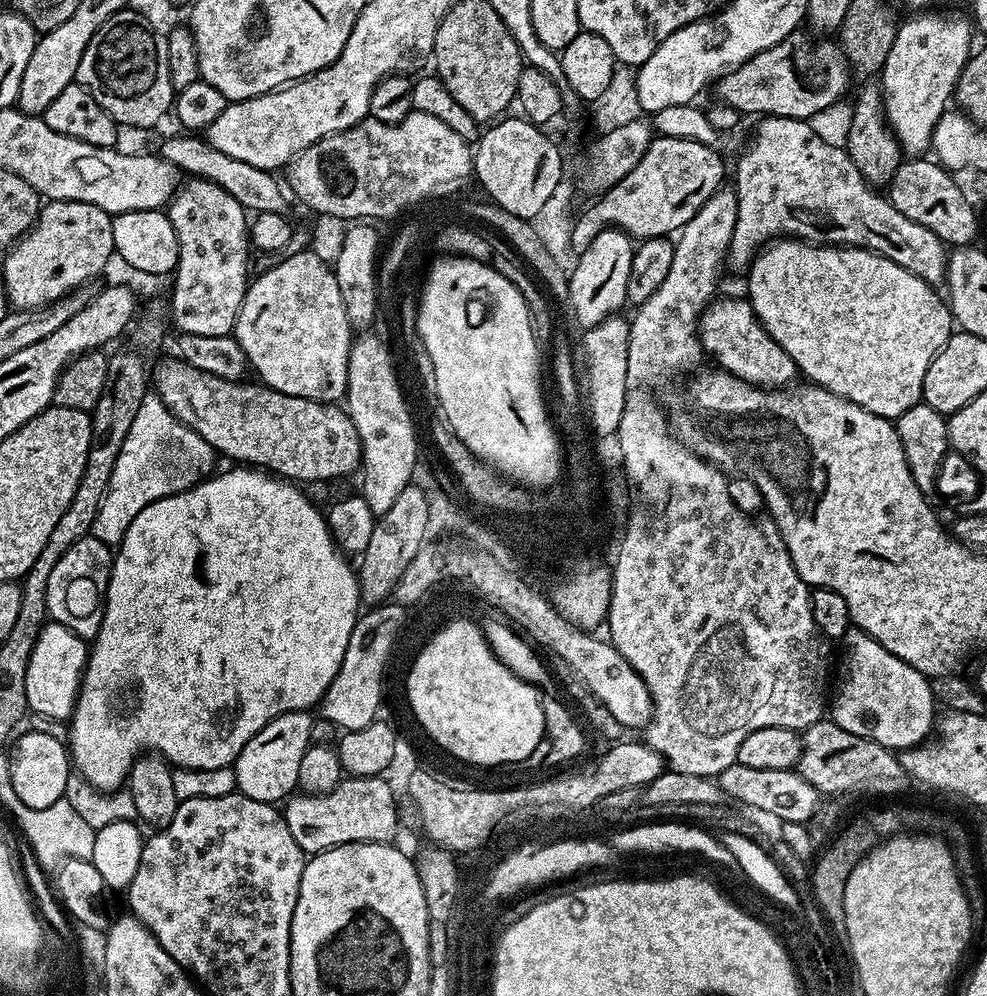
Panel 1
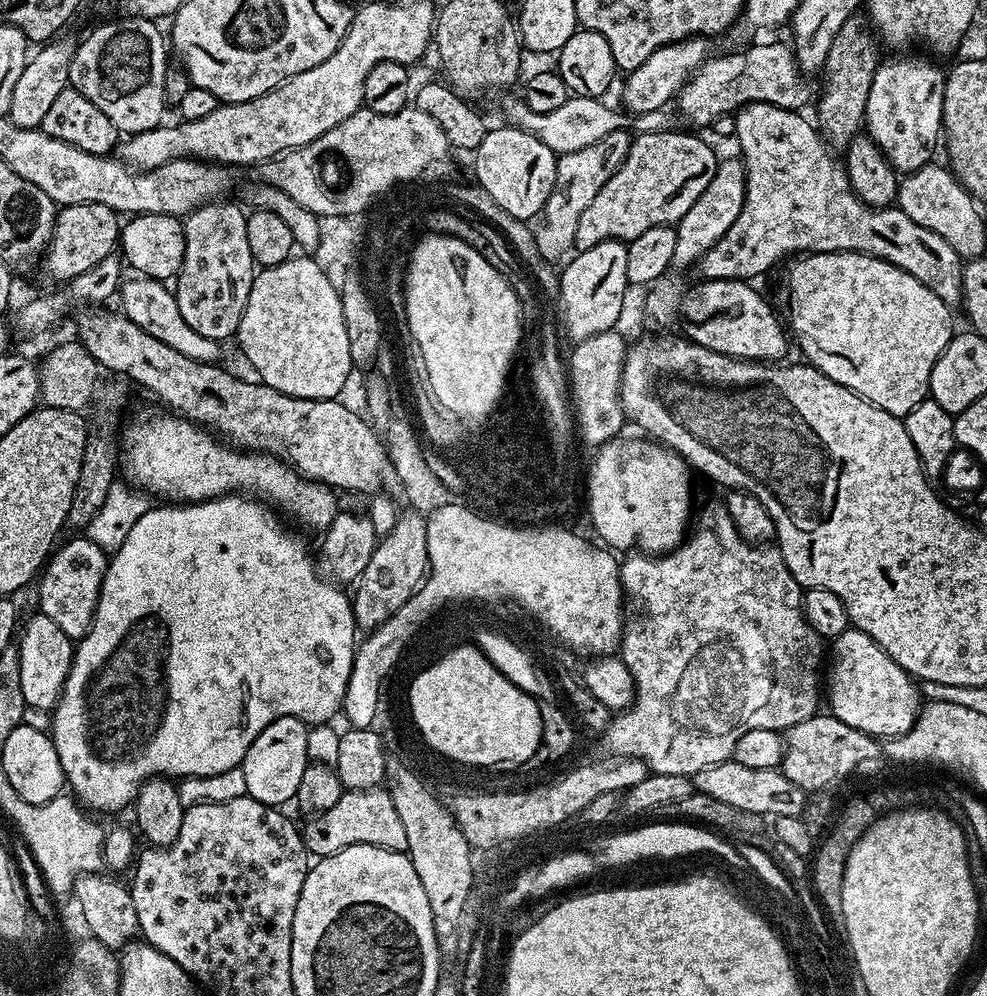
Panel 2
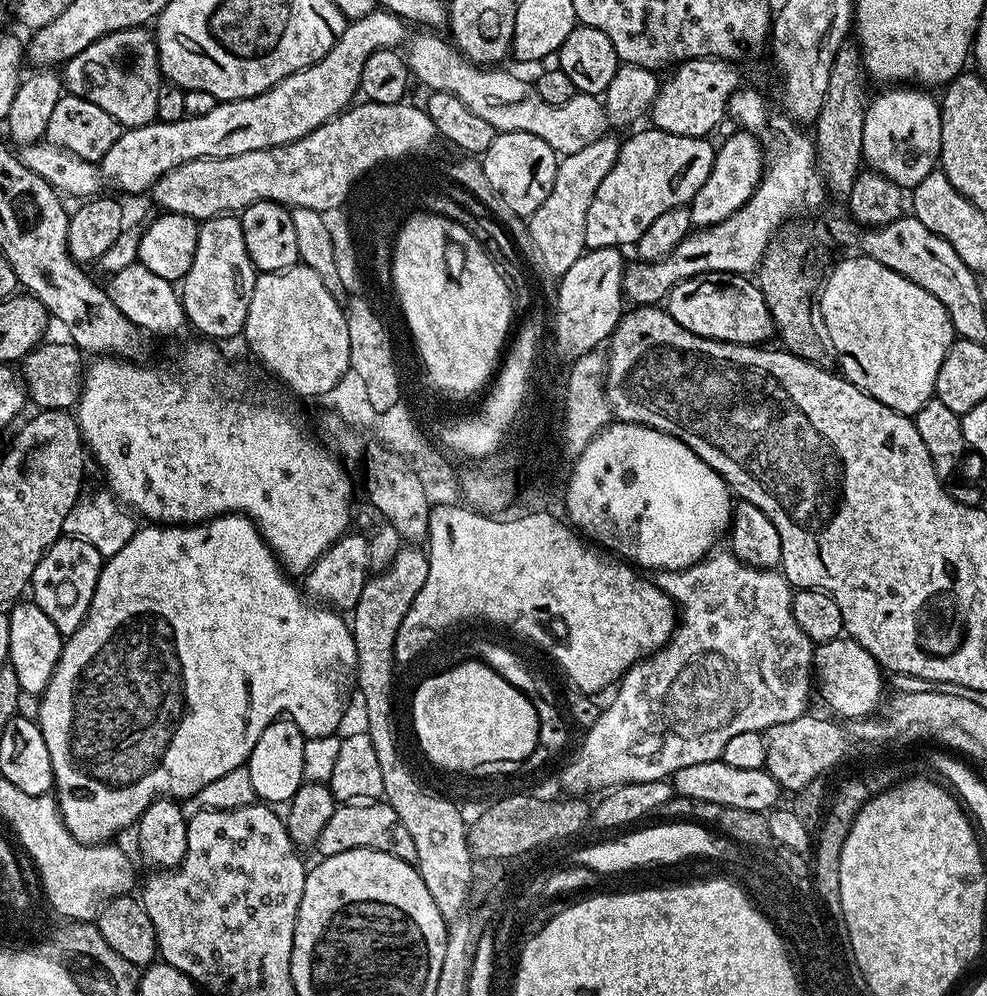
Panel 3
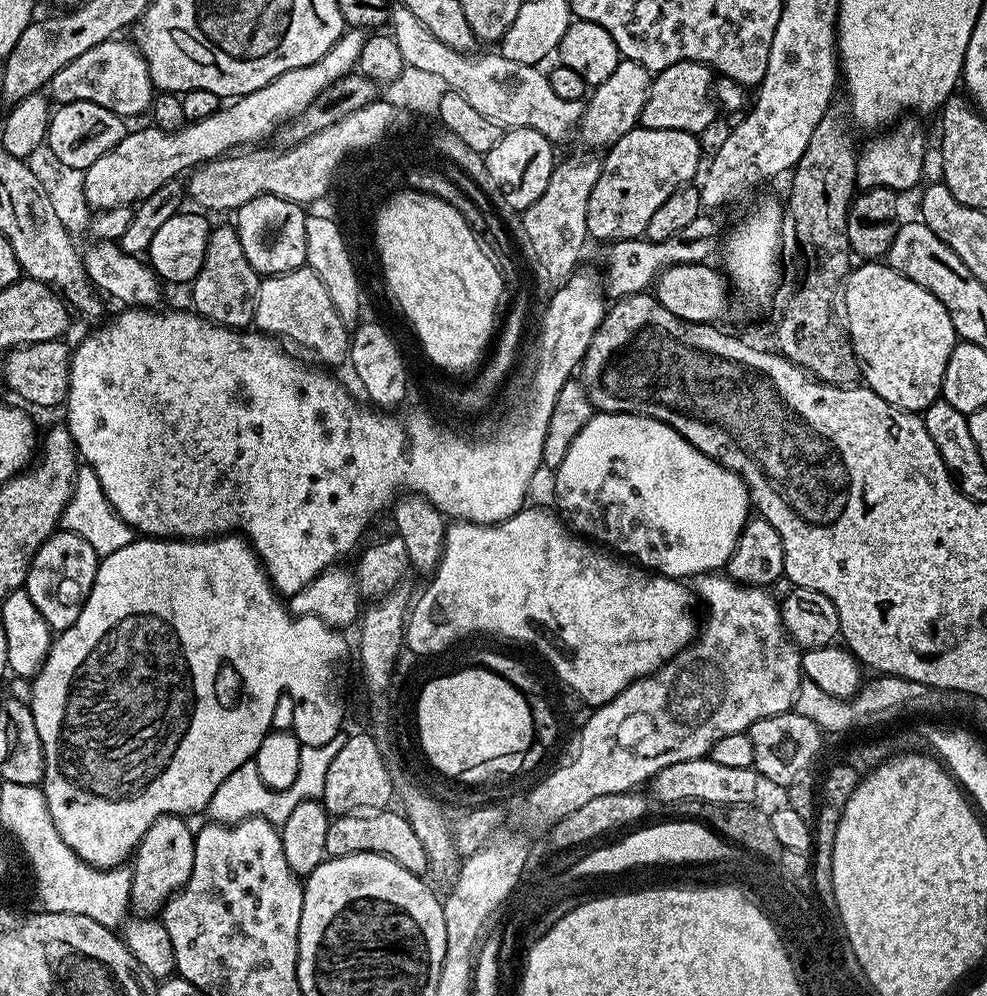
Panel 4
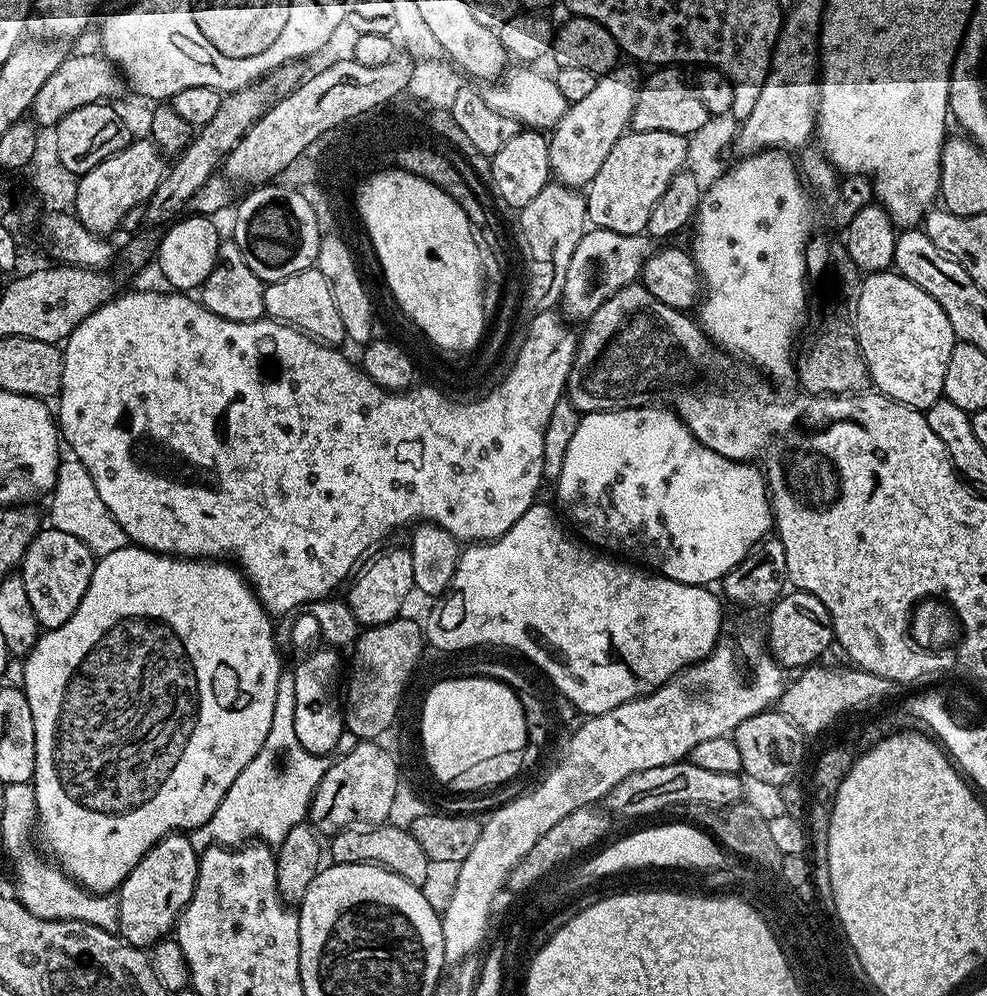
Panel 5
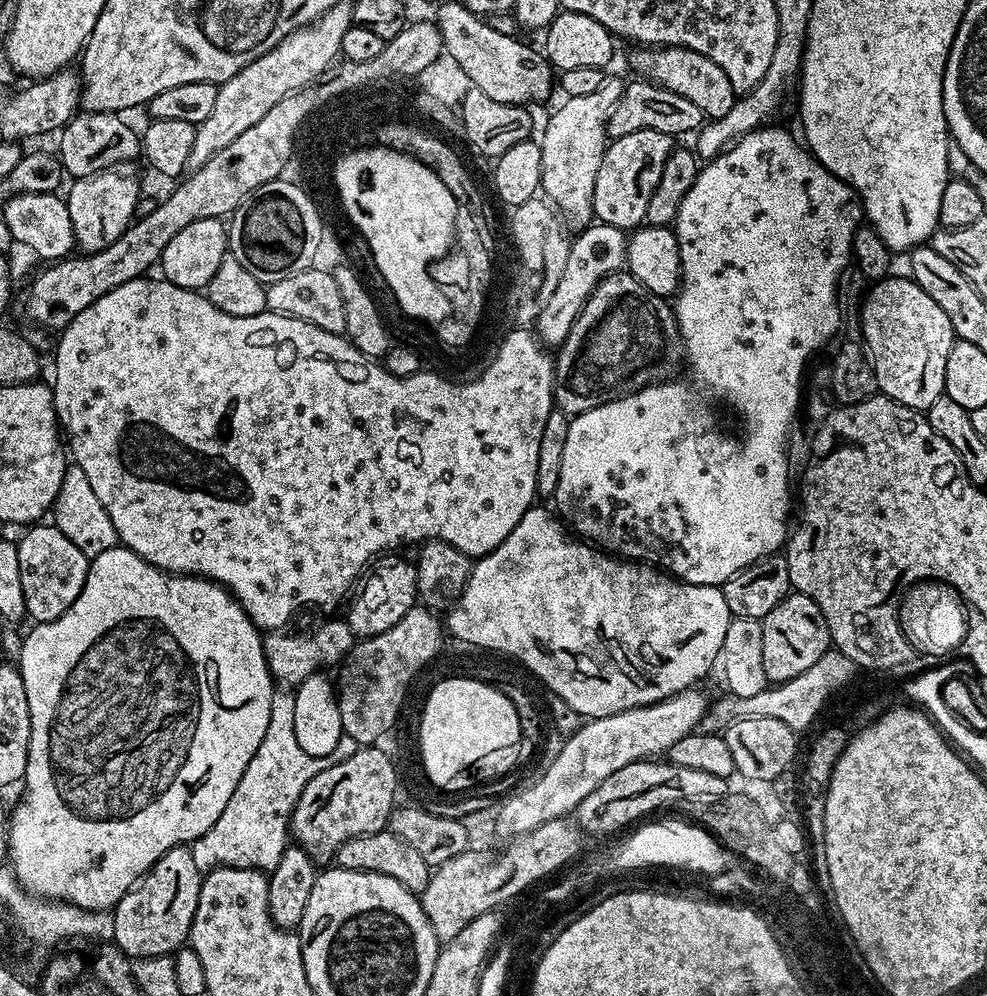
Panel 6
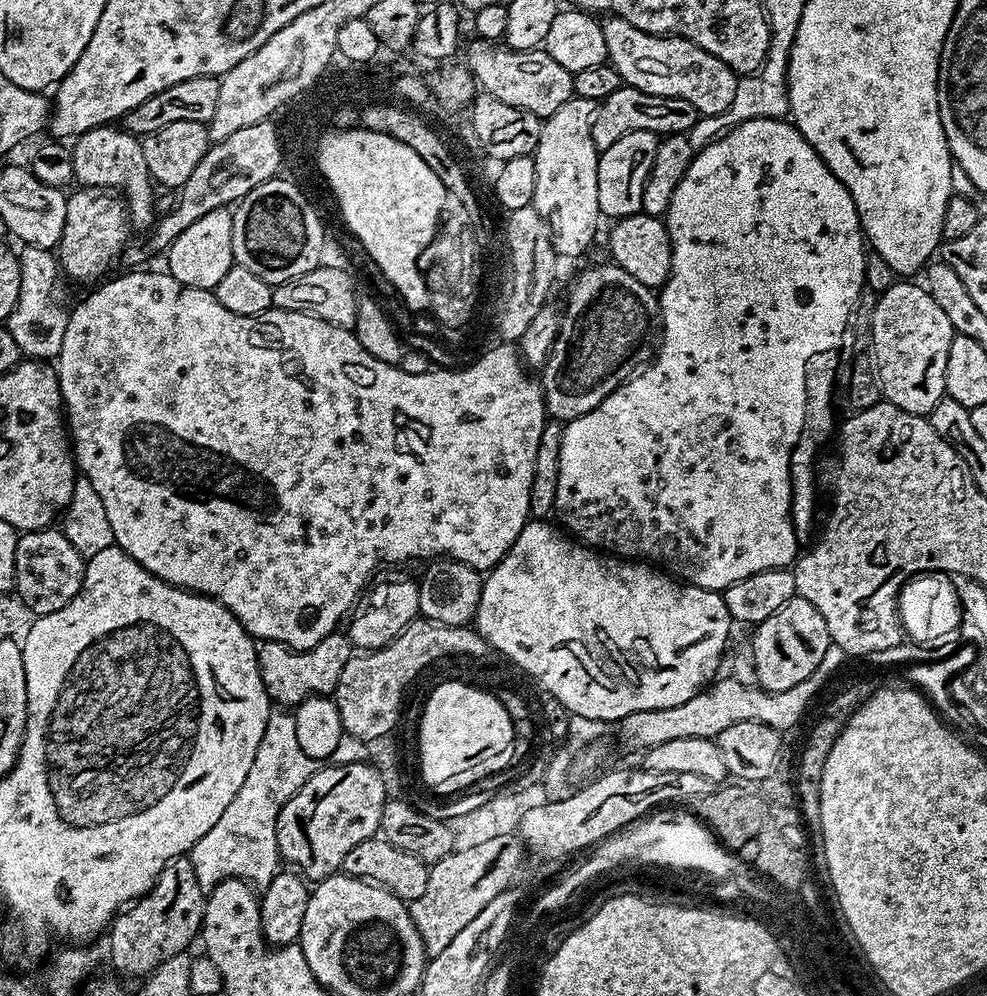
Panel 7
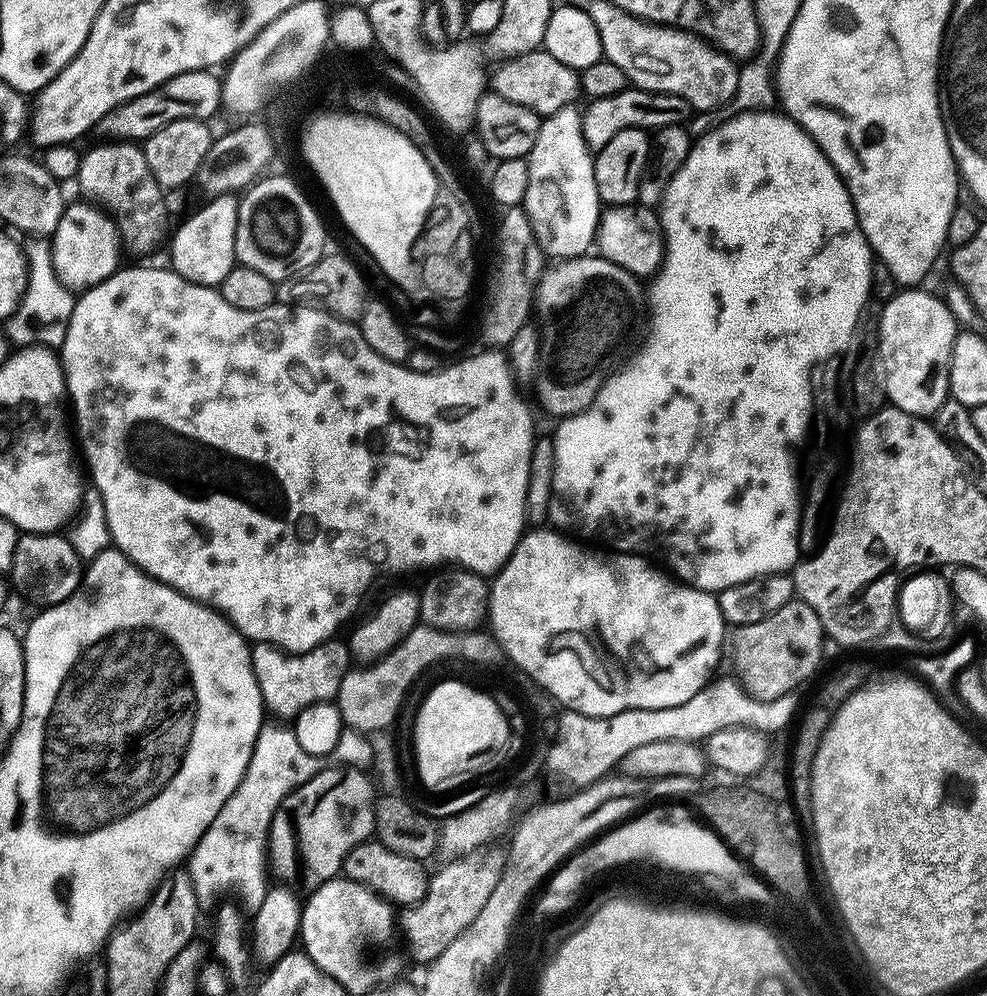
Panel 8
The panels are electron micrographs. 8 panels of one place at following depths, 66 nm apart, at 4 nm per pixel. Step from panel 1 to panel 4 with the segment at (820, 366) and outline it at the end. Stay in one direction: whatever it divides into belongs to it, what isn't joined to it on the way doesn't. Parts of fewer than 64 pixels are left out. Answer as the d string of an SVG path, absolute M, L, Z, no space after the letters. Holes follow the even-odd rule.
M864 262L859 266L853 267L849 271L848 278L842 285L842 308L844 304L845 321L843 320L843 323L846 325L848 340L852 343L856 361L860 363L860 374L863 383L874 394L878 394L878 398L890 402L896 408L905 408L907 412L915 412L917 414L923 413L924 409L929 408L935 400L941 399L940 387L946 374L946 362L950 358L953 346L958 342L958 337L954 330L954 322L950 322L950 314L946 310L946 306L942 306L942 302L938 302L938 298L934 298L934 294L930 294L930 290L922 290L922 286L918 286L918 282L898 274L893 268L889 268L887 263Z

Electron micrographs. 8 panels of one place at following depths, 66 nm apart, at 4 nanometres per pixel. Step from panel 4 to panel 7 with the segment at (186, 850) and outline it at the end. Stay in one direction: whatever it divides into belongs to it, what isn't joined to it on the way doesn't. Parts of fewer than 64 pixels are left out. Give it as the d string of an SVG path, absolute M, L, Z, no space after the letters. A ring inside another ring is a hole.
M177 858L172 860L160 871L152 889L113 919L110 925L110 935L113 942L111 967L116 967L124 976L147 978L152 975L154 969L162 966L162 962L174 958L179 952L188 952L190 948L188 943L195 936L197 939L204 922L205 899L206 890L200 885L194 874L191 859Z

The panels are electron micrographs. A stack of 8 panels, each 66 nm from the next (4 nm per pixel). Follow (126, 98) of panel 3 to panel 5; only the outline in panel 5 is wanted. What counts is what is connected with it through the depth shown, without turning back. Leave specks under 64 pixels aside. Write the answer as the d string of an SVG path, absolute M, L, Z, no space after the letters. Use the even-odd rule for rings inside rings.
M72 54L58 66L46 79L42 88L38 90L30 109L33 121L39 126L56 126L56 124L70 113L84 105L99 103L108 99L122 88L122 77L119 69L111 60L102 54Z

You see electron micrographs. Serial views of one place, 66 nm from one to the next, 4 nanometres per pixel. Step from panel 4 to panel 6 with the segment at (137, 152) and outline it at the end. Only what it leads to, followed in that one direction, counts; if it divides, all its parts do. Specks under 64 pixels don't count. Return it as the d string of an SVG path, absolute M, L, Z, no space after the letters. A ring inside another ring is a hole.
M124 168L104 169L71 181L66 199L70 210L70 226L74 228L76 248L81 253L100 252L122 235L137 215L140 180Z

